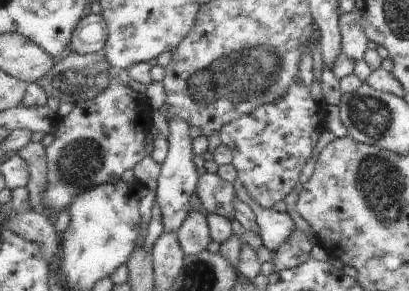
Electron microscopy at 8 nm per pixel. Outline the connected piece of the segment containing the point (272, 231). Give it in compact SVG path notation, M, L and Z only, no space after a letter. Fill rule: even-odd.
M238 177L233 181L235 189L237 189L237 197L240 201L247 203L255 215L257 215L257 221L259 221L259 227L261 227L261 237L260 241L269 250L275 251L278 247L281 247L295 231L295 221L289 217L287 212L279 213L273 209L263 209L259 207L247 189L243 189L245 185L239 181Z

